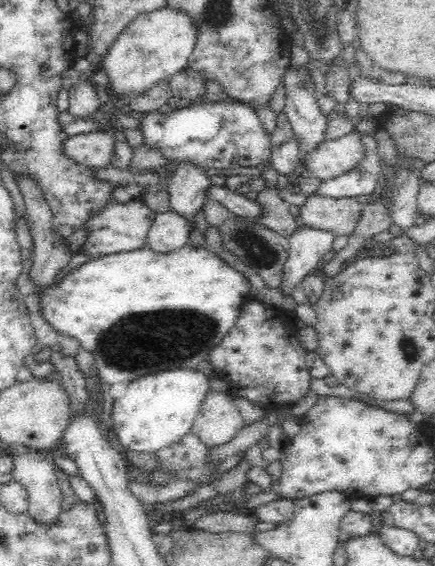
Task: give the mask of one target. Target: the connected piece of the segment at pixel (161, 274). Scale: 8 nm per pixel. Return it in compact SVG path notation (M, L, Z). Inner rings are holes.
M188 241L180 248L171 250L169 252L156 252L149 249L146 245L139 249L132 249L129 251L122 251L112 254L99 255L91 257L83 265L71 270L58 283L49 287L43 295L43 314L49 321L50 325L55 327L55 330L60 334L67 333L73 335L80 341L80 347L90 351L94 357L94 371L97 371L102 381L107 385L119 383L121 381L133 381L145 373L157 373L164 369L173 369L177 366L191 366L191 368L201 367L201 363L209 365L211 350L223 341L223 337L229 334L233 327L236 327L237 319L241 315L241 303L245 304L247 297L252 297L249 294L251 291L251 283L249 279L239 273L235 267L231 267L229 263L217 255L208 251L205 246L193 246Z

